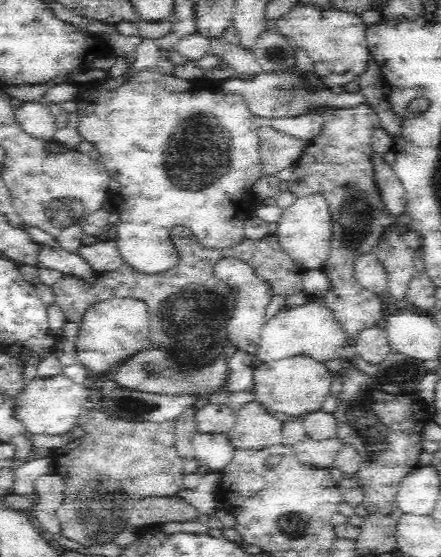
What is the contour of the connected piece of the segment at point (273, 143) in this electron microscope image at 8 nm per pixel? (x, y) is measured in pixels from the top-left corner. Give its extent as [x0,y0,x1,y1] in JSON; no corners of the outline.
[257,125,325,176]

